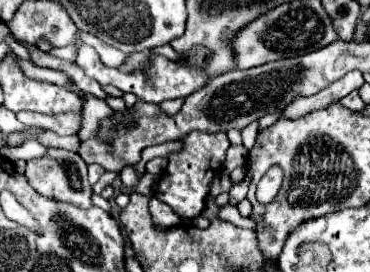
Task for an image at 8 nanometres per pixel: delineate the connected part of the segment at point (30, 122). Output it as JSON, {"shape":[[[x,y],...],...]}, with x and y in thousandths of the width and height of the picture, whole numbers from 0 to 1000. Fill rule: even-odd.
{"shape":[[[59,408],[49,441],[70,463],[103,463],[119,478],[141,478],[157,500],[189,500],[216,478],[216,449],[205,419],[157,419],[157,426],[124,426],[100,412]]]}

